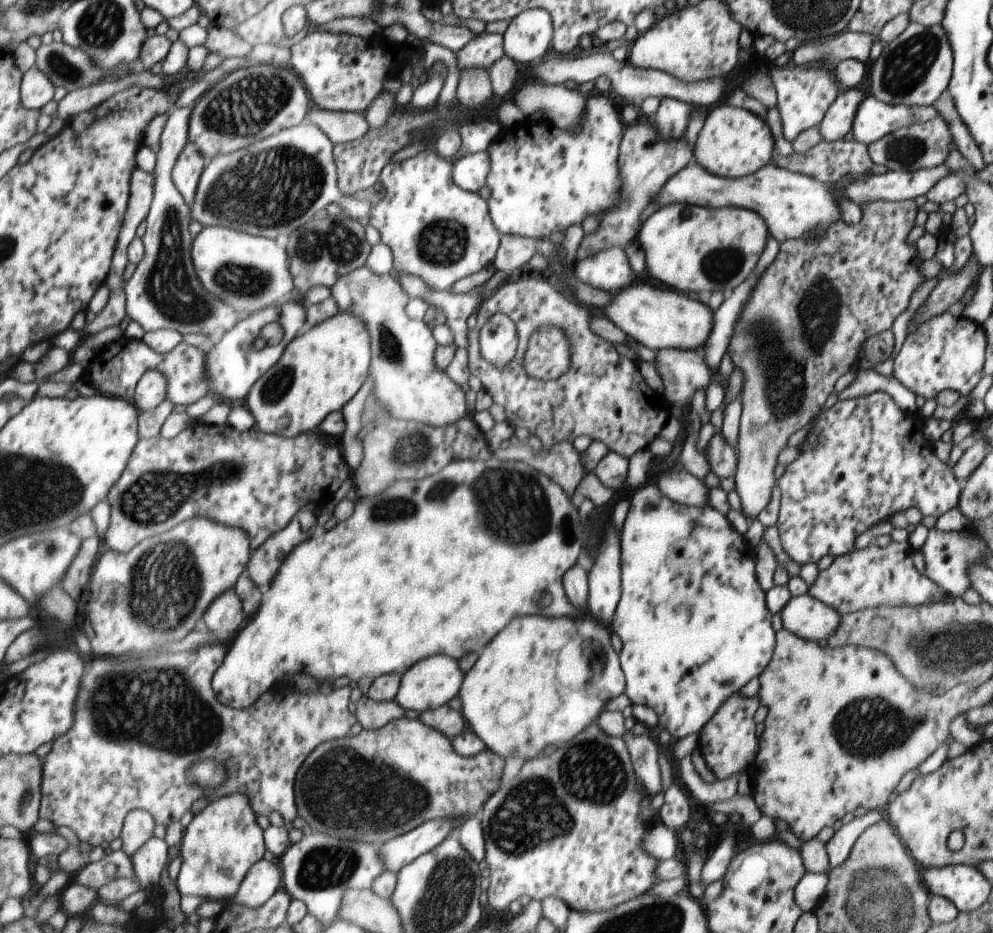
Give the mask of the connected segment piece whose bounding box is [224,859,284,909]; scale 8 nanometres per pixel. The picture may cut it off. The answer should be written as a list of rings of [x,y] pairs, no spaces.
[[[262,859],[251,868],[238,894],[224,904],[241,904],[257,909],[273,898],[281,886],[283,888],[284,881],[279,866],[275,866],[271,860]]]

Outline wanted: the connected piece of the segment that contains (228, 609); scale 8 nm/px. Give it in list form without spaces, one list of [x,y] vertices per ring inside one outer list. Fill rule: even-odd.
[[[235,589],[219,596],[204,616],[208,630],[230,638],[242,629],[246,621],[243,603],[239,600]]]

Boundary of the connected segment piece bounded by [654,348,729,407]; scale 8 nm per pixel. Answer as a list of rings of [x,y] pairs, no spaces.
[[[667,348],[655,352],[654,364],[672,406],[690,403],[694,393],[699,389],[705,392],[710,382],[716,382],[726,392],[729,376],[721,376],[719,368],[709,368],[693,350]]]

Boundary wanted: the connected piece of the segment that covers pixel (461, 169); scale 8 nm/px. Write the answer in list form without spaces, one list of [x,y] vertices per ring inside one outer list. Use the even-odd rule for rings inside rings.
[[[486,151],[455,157],[453,178],[462,190],[478,192],[485,186],[485,178],[489,174],[490,157]]]

